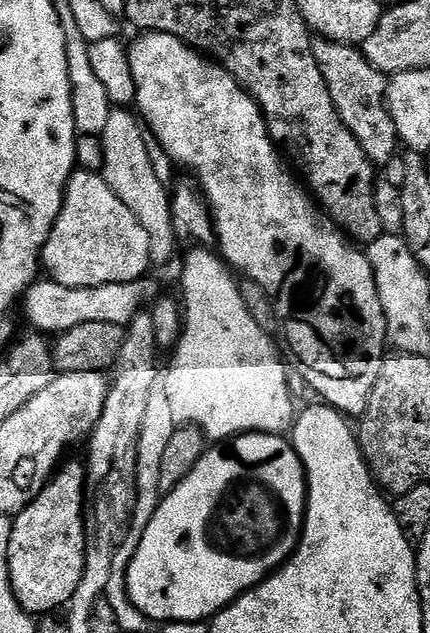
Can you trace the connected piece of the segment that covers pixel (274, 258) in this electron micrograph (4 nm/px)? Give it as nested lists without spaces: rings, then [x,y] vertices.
[[[143,32],[136,36],[139,37],[132,44],[131,42],[129,44],[128,60],[129,66],[132,67],[133,84],[136,87],[136,96],[133,104],[137,109],[138,115],[141,117],[142,123],[149,129],[154,143],[156,140],[163,147],[163,152],[169,159],[176,160],[181,167],[188,168],[199,179],[197,181],[198,187],[203,193],[203,199],[207,201],[210,207],[211,218],[215,225],[218,251],[221,253],[224,261],[236,273],[244,272],[242,275],[246,279],[257,282],[267,291],[267,295],[273,298],[275,314],[281,321],[281,328],[283,324],[283,332],[287,335],[288,346],[295,351],[296,358],[300,360],[298,363],[304,369],[307,367],[311,371],[304,371],[302,373],[303,381],[305,381],[309,388],[315,391],[316,397],[322,403],[331,405],[331,407],[336,408],[338,412],[343,413],[348,418],[362,417],[363,411],[367,409],[369,394],[377,382],[377,374],[381,370],[385,359],[383,347],[388,347],[389,344],[387,339],[387,319],[383,314],[381,298],[377,290],[375,271],[369,262],[366,251],[362,247],[356,246],[344,235],[339,225],[304,191],[301,184],[301,189],[299,189],[298,182],[287,173],[286,166],[279,161],[279,156],[281,157],[280,149],[277,147],[275,141],[271,139],[271,135],[267,129],[267,117],[264,116],[263,111],[259,108],[255,97],[250,96],[223,69],[222,64],[208,58],[204,53],[192,48],[190,44],[187,44],[184,40],[177,38],[173,34]]]

